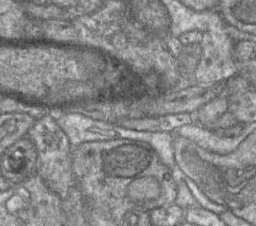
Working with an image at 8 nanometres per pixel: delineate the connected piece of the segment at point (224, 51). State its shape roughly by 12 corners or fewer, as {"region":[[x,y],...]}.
{"region":[[202,34],[197,85],[226,82],[237,74],[234,40]]}

